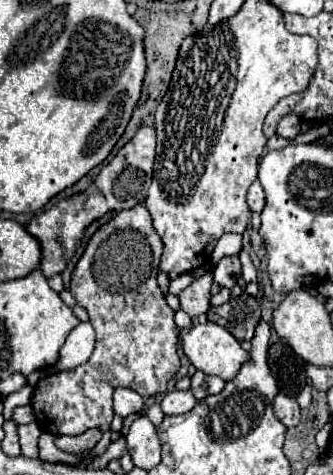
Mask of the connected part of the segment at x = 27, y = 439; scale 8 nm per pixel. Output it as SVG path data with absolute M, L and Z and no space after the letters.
M37 423L17 425L17 433L19 433L19 443L21 443L21 453L25 457L38 458L38 440L42 433L39 425Z

